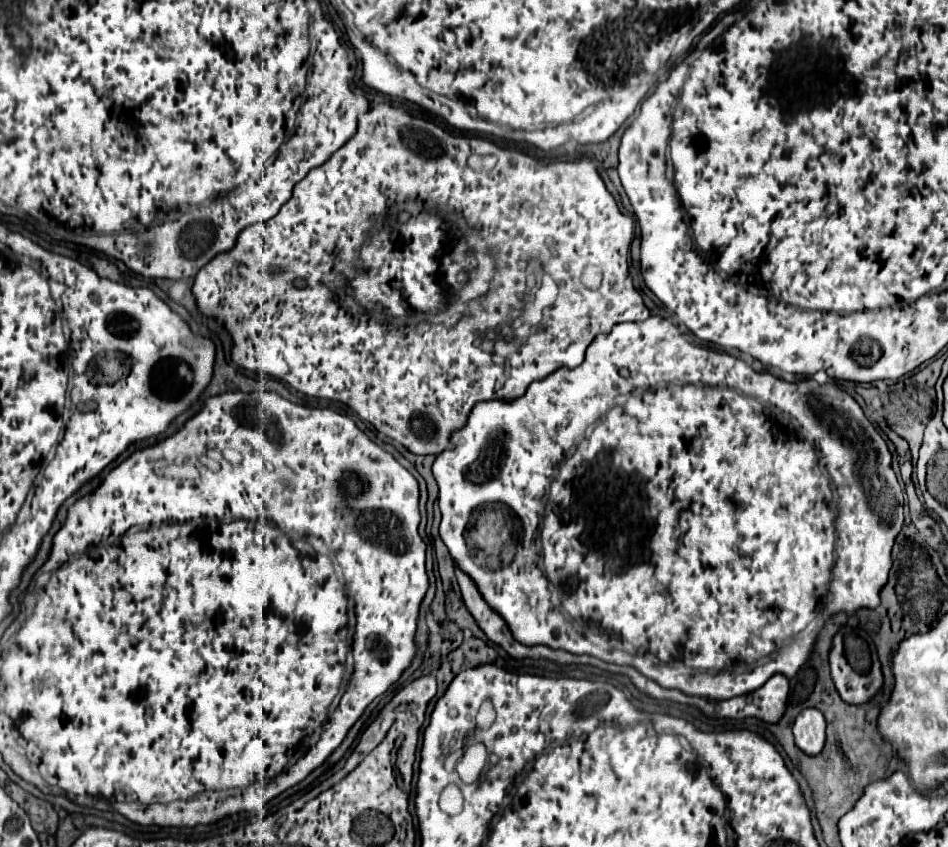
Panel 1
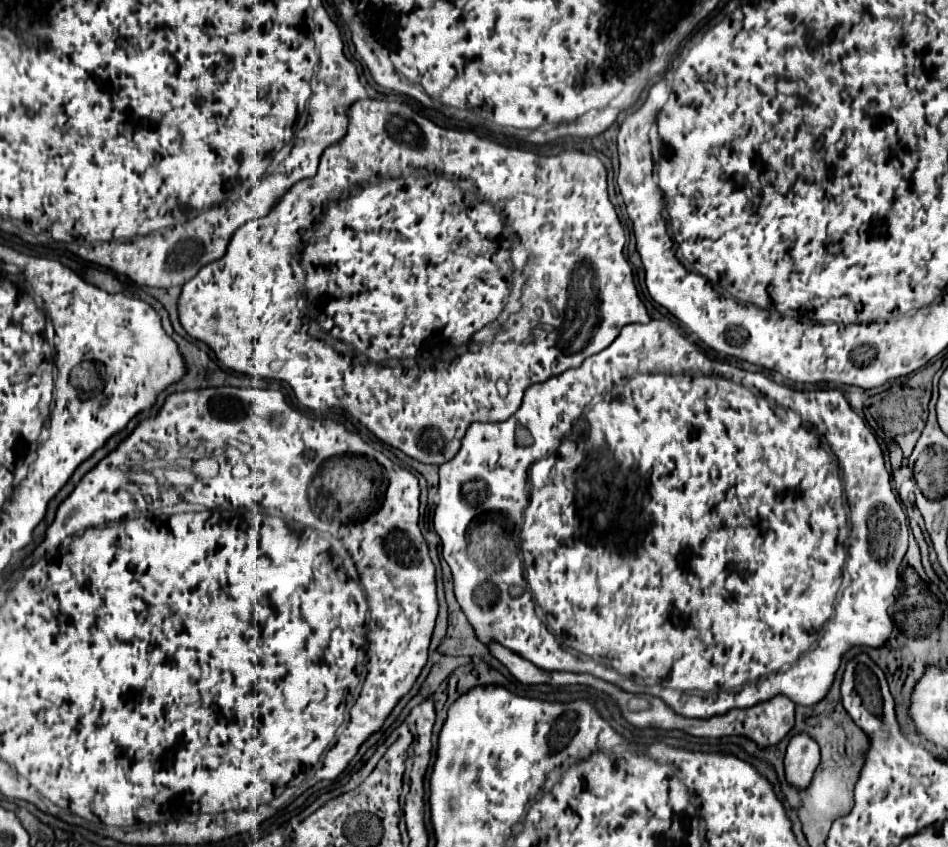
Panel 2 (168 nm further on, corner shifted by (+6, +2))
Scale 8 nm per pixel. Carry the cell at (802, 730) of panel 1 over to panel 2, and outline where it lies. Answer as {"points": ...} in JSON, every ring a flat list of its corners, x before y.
{"points":[[804,731,792,735,786,749,786,759,784,759,788,783,796,785,798,789,808,787,818,763,820,763,818,743]]}

